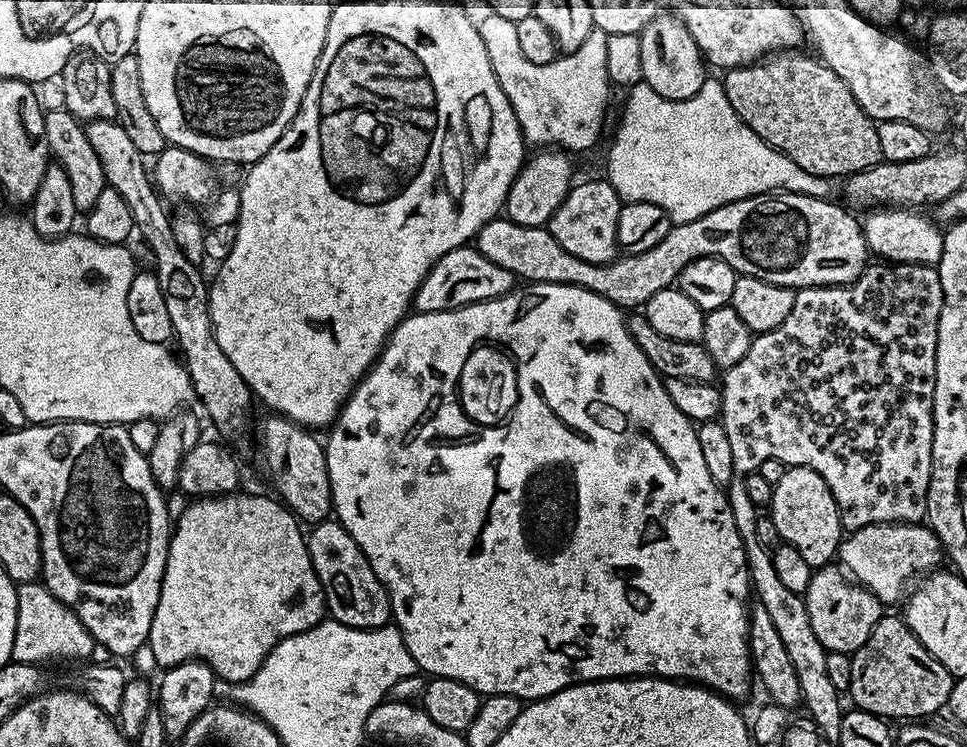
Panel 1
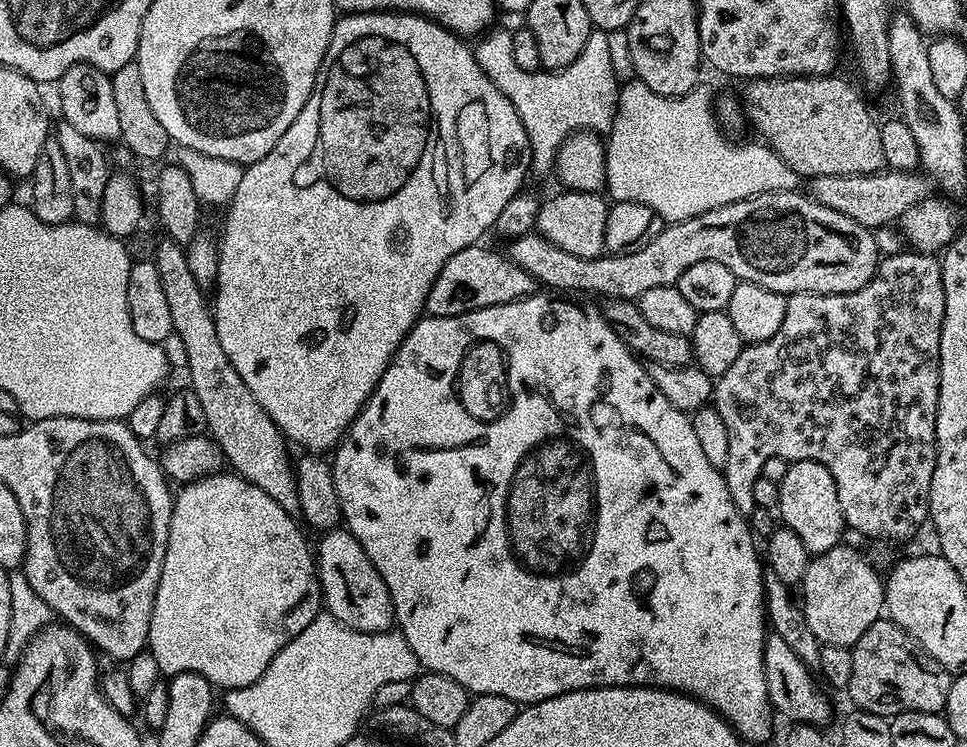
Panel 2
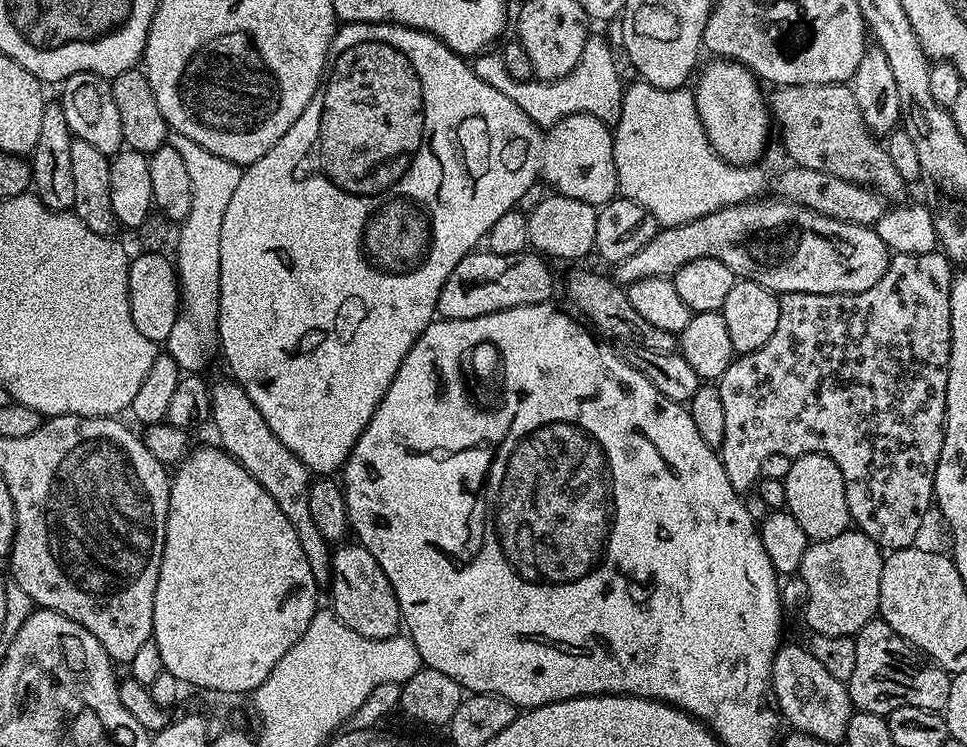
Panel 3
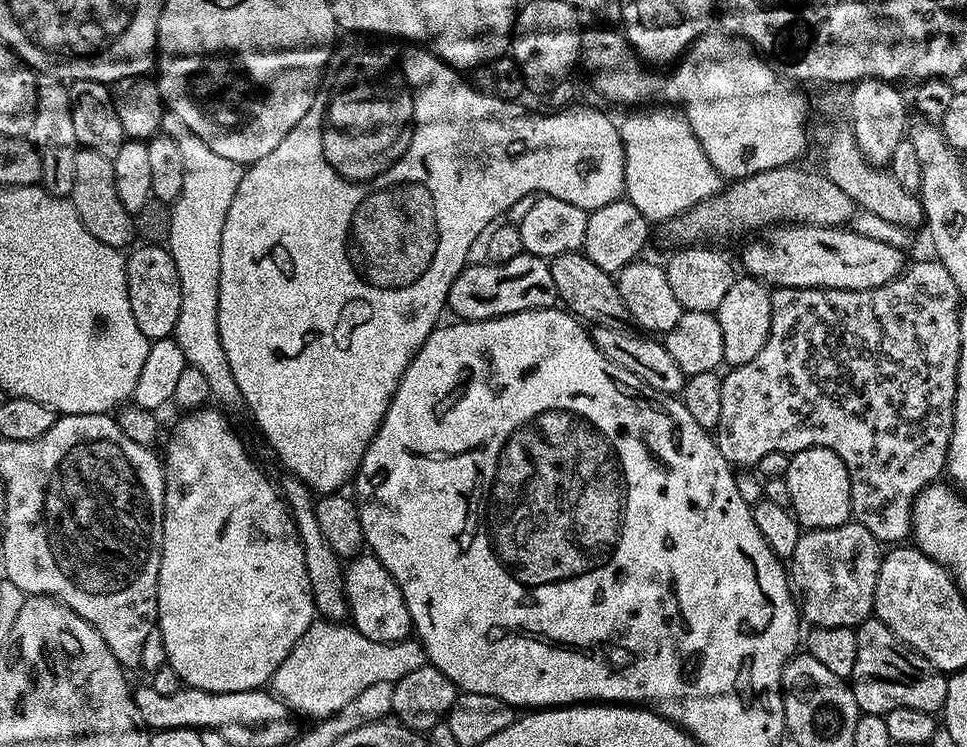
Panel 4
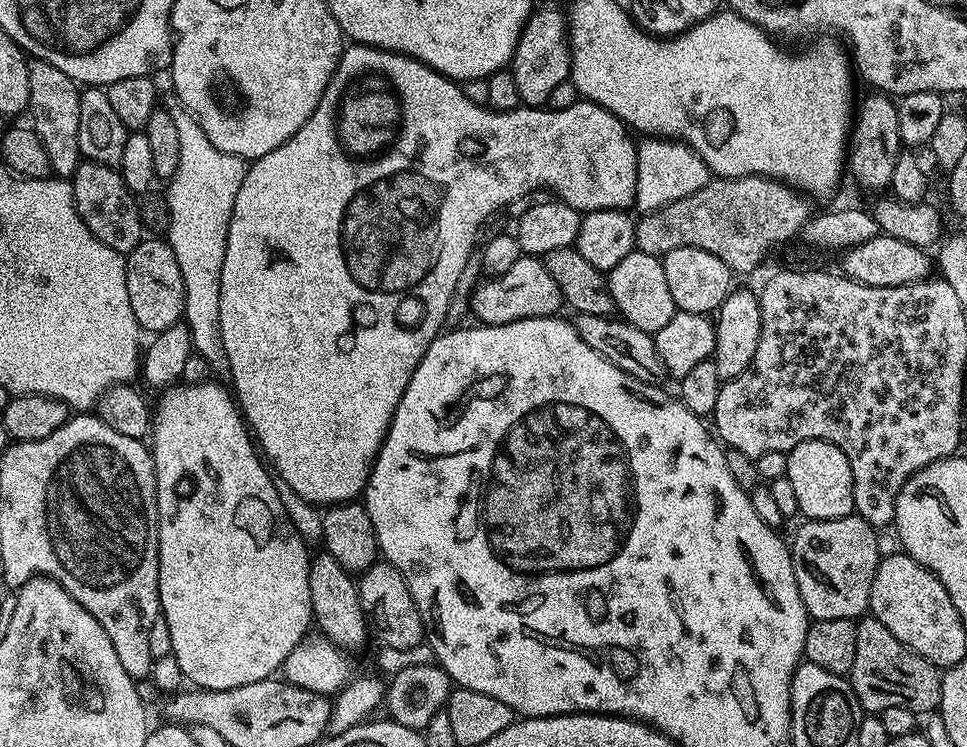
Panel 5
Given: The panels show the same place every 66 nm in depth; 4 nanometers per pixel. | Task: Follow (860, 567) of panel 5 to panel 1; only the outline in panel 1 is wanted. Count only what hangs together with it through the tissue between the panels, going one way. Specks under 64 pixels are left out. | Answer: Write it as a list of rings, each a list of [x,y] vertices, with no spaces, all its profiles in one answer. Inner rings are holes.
[[[835,563],[815,569],[810,578],[810,586],[806,586],[802,595],[806,614],[810,614],[810,626],[814,630],[814,635],[828,653],[857,652],[862,642],[870,638],[870,630],[874,630],[882,615],[882,605],[878,597],[868,591],[865,585],[849,579]]]

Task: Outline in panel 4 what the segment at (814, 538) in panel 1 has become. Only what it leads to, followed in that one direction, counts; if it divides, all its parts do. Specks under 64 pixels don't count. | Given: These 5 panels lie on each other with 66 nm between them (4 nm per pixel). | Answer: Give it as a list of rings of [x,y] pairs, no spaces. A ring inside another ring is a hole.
[[[807,448],[788,457],[788,469],[783,476],[786,490],[790,490],[790,512],[801,529],[833,528],[852,520],[850,502],[850,474],[846,462],[825,448]]]

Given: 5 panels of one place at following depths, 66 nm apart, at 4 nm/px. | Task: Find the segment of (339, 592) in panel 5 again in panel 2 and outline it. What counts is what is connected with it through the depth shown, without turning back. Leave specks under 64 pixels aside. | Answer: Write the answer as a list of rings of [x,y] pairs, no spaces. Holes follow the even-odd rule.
[[[161,239],[156,246],[154,263],[158,266],[162,290],[170,305],[173,333],[182,338],[186,346],[187,383],[194,394],[198,394],[202,414],[206,414],[207,435],[216,441],[235,475],[258,485],[263,492],[270,494],[270,498],[274,498],[274,502],[278,502],[278,506],[282,506],[282,510],[299,513],[294,460],[288,457],[286,437],[270,414],[258,406],[258,398],[250,394],[250,386],[242,382],[238,370],[234,370],[230,358],[226,358],[226,350],[222,350],[222,342],[218,342],[216,317],[209,297],[208,300],[204,297],[205,289],[190,271],[187,251],[173,240]]]

